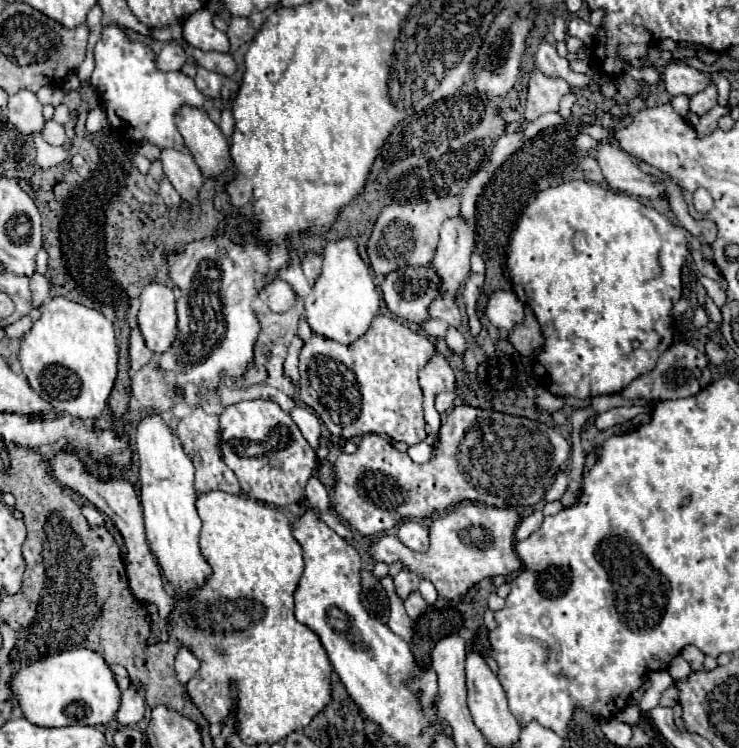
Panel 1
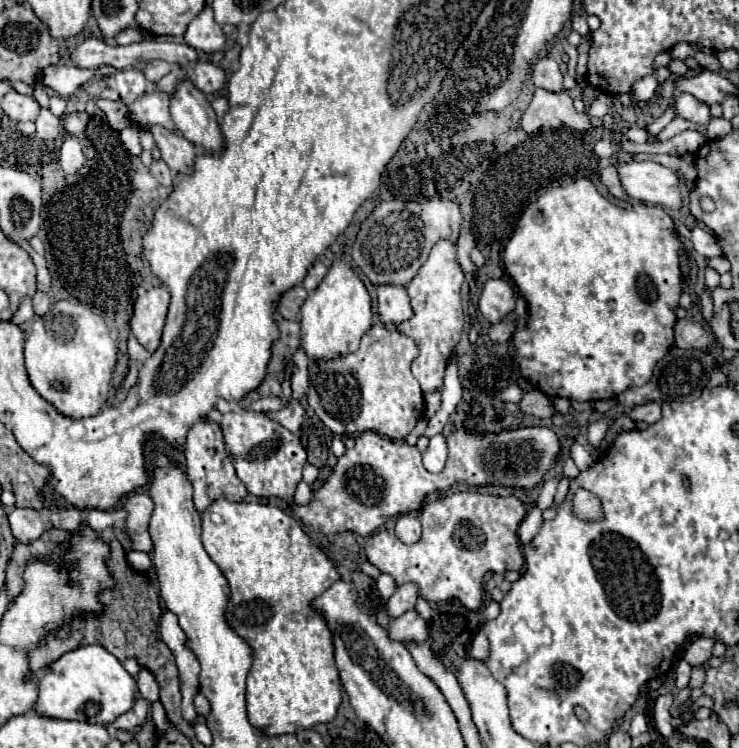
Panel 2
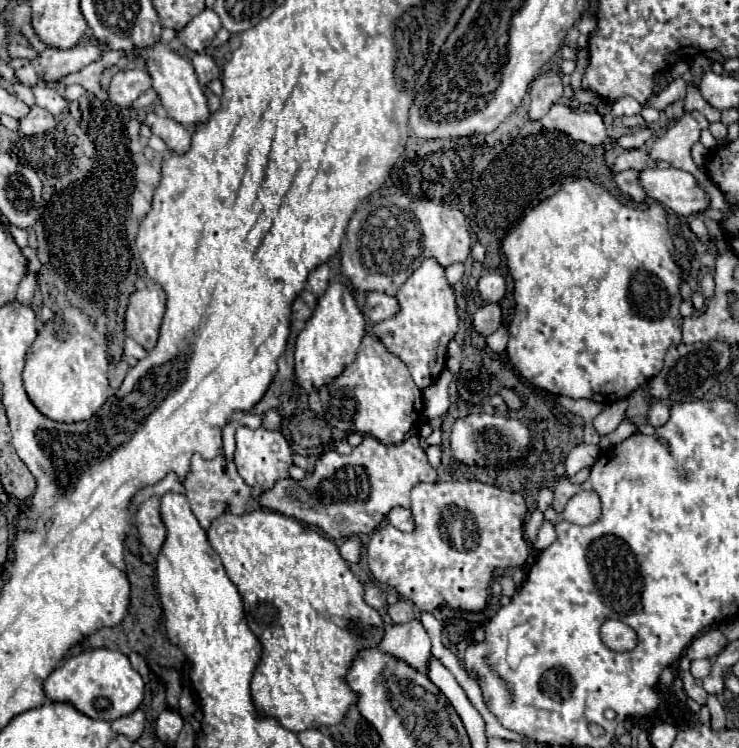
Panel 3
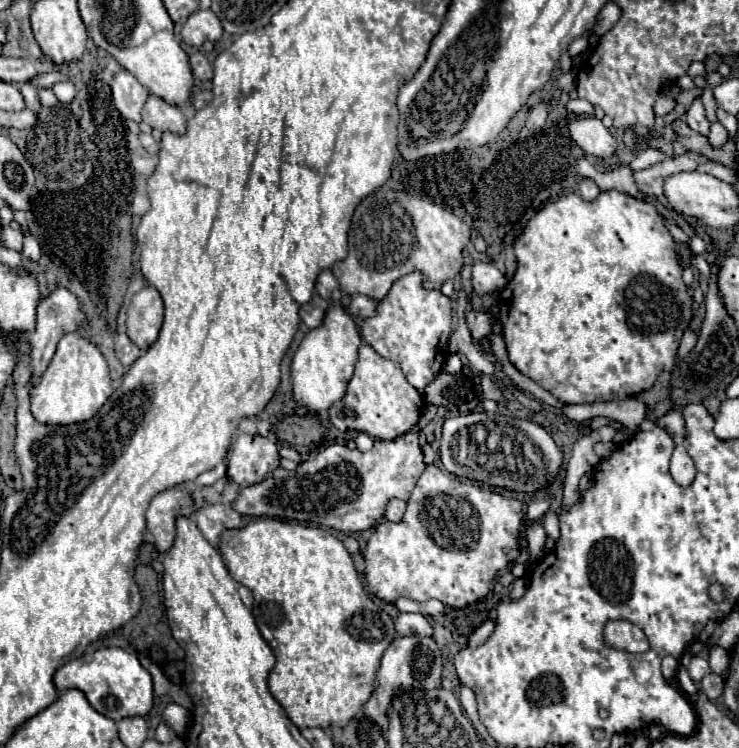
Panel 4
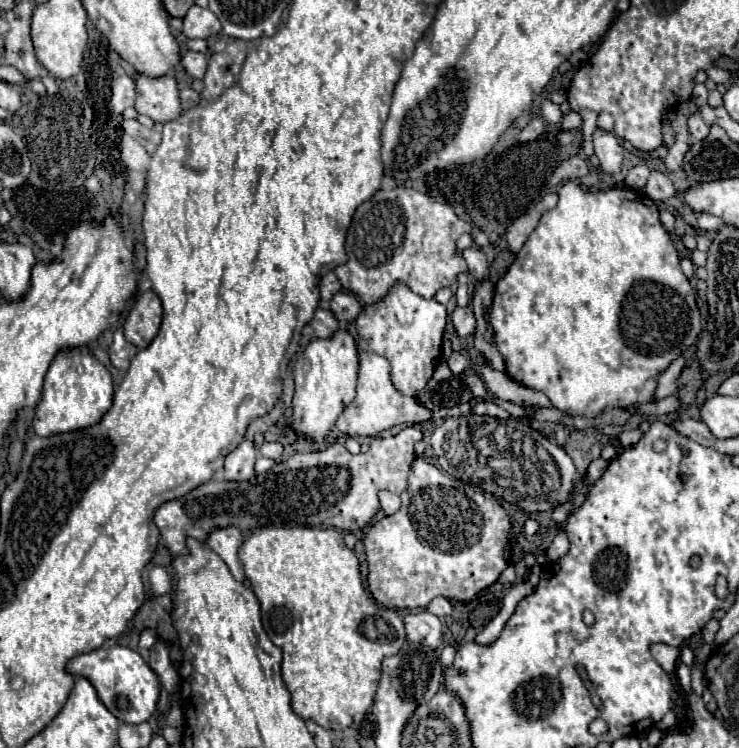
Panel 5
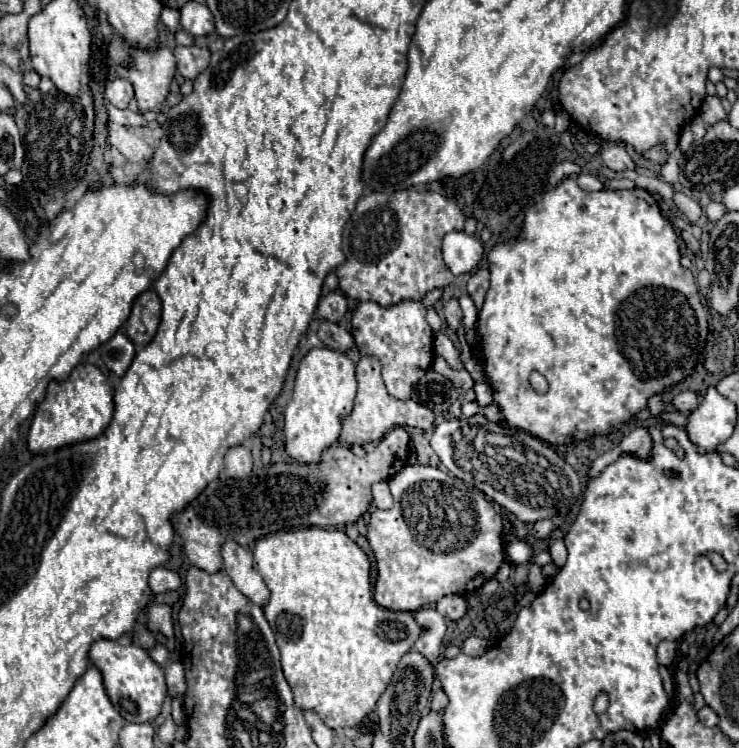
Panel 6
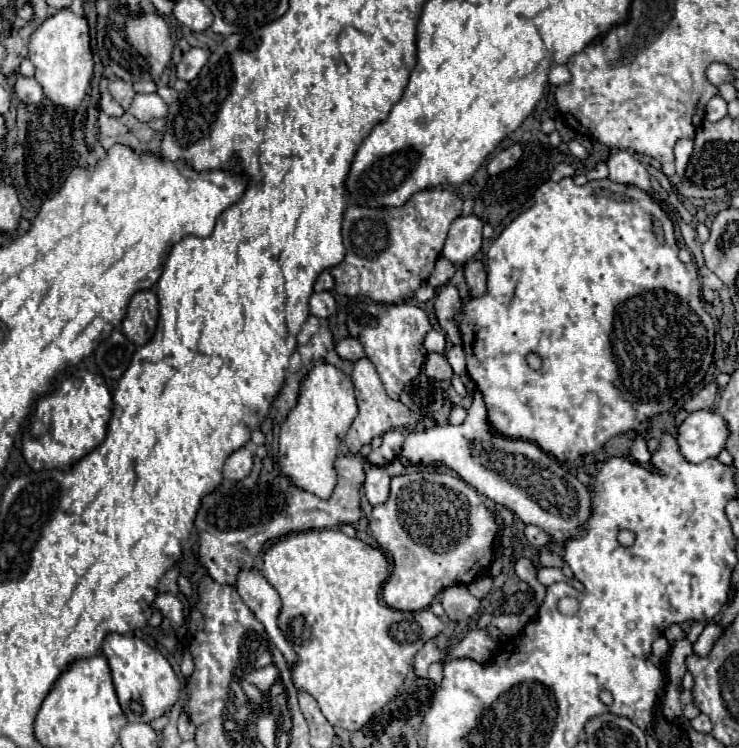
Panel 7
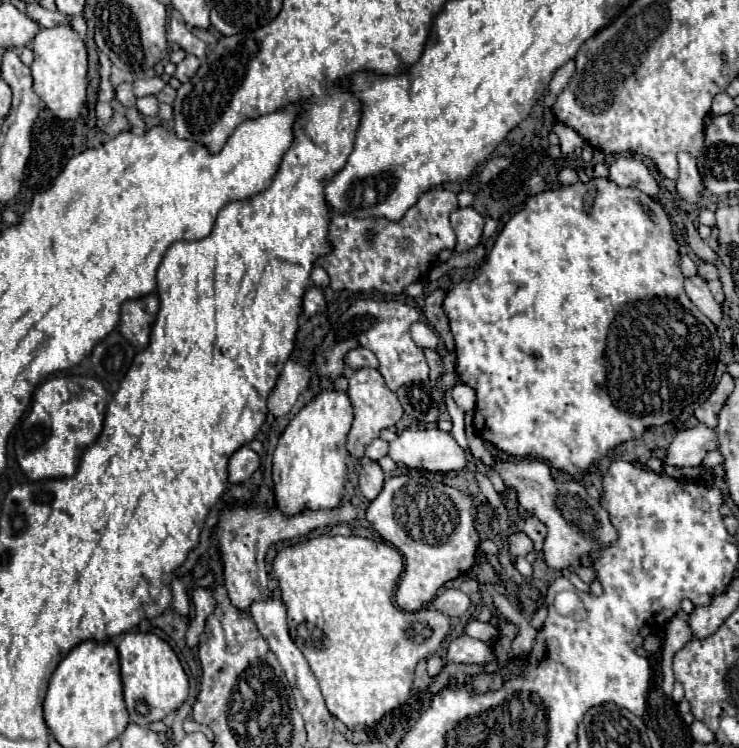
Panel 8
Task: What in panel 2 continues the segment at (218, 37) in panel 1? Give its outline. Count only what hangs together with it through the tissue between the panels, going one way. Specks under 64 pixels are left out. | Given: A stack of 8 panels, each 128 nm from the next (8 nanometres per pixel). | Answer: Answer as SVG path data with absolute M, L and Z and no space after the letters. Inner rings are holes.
M206 6L188 26L184 40L188 46L192 46L198 52L204 54L212 54L212 52L220 52L226 36L220 28L220 24L214 20L214 12L210 6Z

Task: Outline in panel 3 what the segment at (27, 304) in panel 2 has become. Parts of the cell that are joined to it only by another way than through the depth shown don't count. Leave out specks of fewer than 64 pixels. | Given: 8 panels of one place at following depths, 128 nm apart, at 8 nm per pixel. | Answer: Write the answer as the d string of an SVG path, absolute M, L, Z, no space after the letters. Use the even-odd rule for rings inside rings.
M26 270L24 278L20 280L20 286L18 286L18 294L16 294L18 302L30 304L32 296L34 296L34 290L36 290L36 274L30 272L30 270Z

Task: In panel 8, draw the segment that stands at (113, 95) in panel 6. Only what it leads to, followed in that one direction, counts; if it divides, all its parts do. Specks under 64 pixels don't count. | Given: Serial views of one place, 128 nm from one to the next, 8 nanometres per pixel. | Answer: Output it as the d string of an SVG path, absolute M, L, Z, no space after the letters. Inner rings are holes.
M120 84L120 86L116 88L116 98L118 98L124 106L128 106L128 108L134 108L134 106L136 106L136 96L134 96L134 92L132 92L132 84Z

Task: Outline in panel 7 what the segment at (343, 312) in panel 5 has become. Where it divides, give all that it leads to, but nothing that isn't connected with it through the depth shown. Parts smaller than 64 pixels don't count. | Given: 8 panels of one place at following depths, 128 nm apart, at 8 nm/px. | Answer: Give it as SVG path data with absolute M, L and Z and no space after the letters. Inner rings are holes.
M314 292L310 296L310 314L318 318L328 318L336 312L336 300L330 292Z

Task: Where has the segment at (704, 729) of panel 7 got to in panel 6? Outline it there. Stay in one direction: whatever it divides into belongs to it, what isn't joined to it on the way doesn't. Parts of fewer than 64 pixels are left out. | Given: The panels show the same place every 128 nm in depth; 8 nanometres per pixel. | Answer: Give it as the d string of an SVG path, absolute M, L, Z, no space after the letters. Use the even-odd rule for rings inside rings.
M704 706L700 712L698 712L698 720L704 724L704 726L716 726L718 724L718 716L714 714L714 710L710 706Z

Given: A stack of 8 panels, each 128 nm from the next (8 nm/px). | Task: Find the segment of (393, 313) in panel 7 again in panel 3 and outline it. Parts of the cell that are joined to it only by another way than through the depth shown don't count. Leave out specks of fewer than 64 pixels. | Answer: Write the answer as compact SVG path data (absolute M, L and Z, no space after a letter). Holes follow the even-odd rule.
M428 258L404 282L404 286L400 286L400 290L396 292L396 300L400 310L392 318L374 324L372 330L376 338L408 366L416 386L424 390L434 384L438 374L444 370L448 342L458 330L454 290L448 286L444 268L434 258Z

